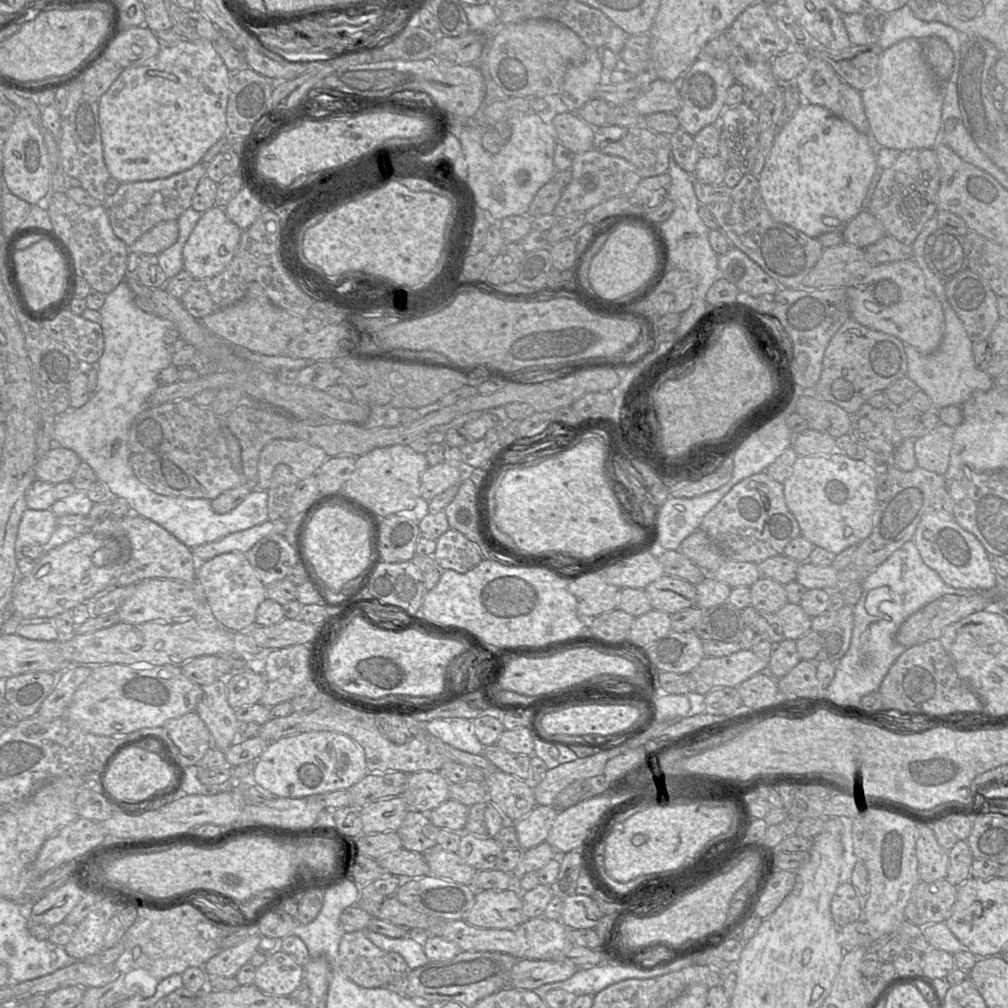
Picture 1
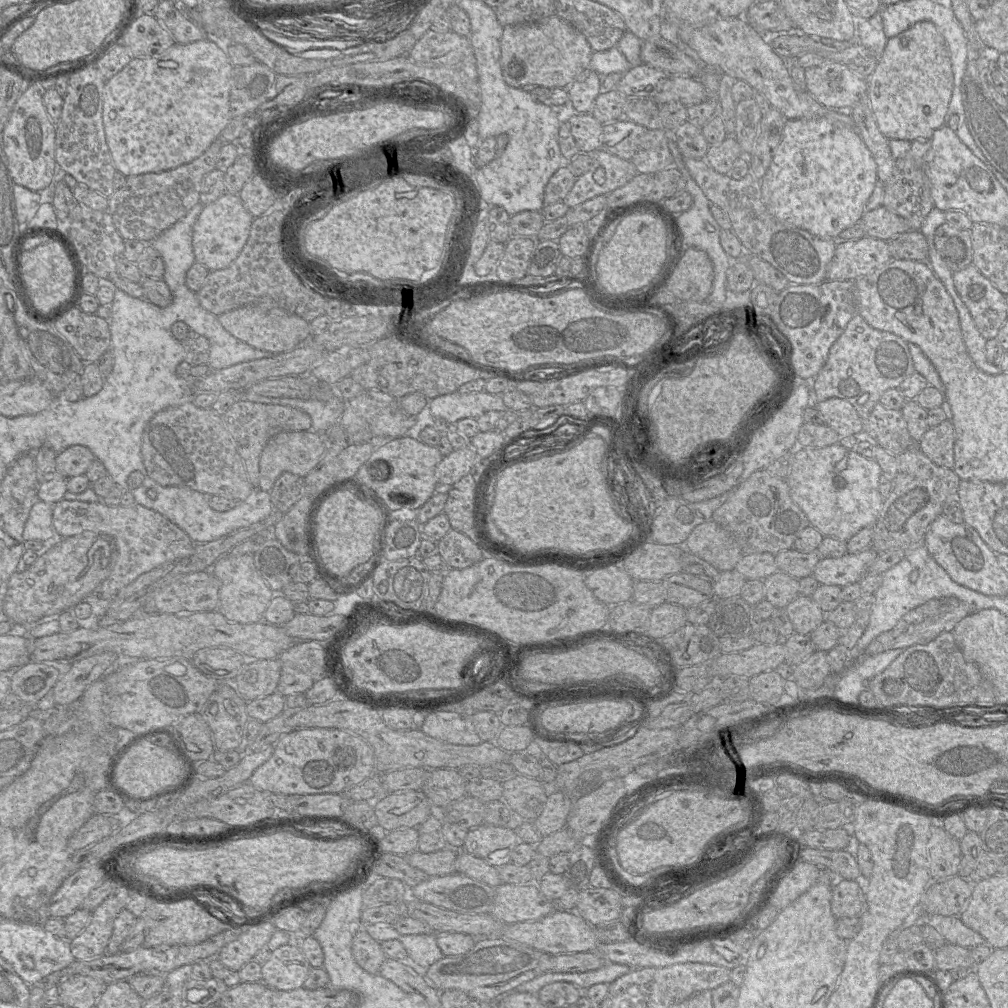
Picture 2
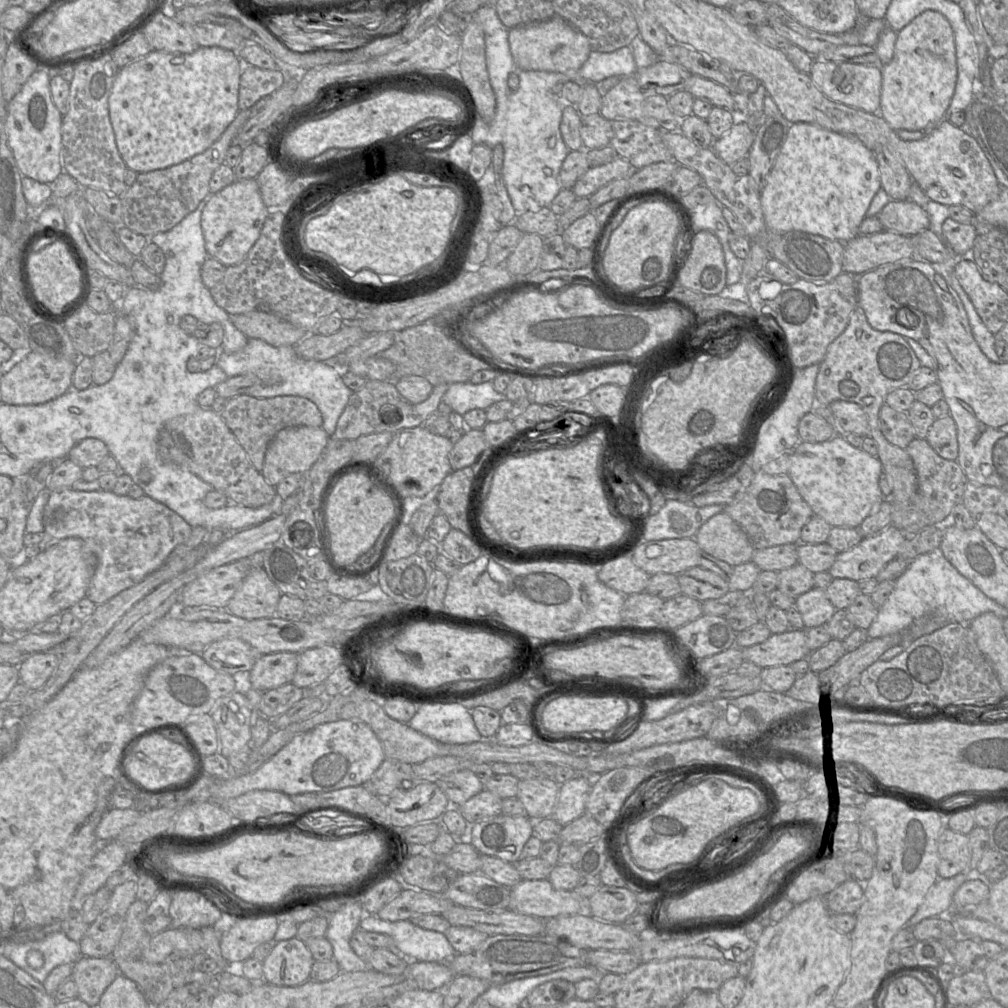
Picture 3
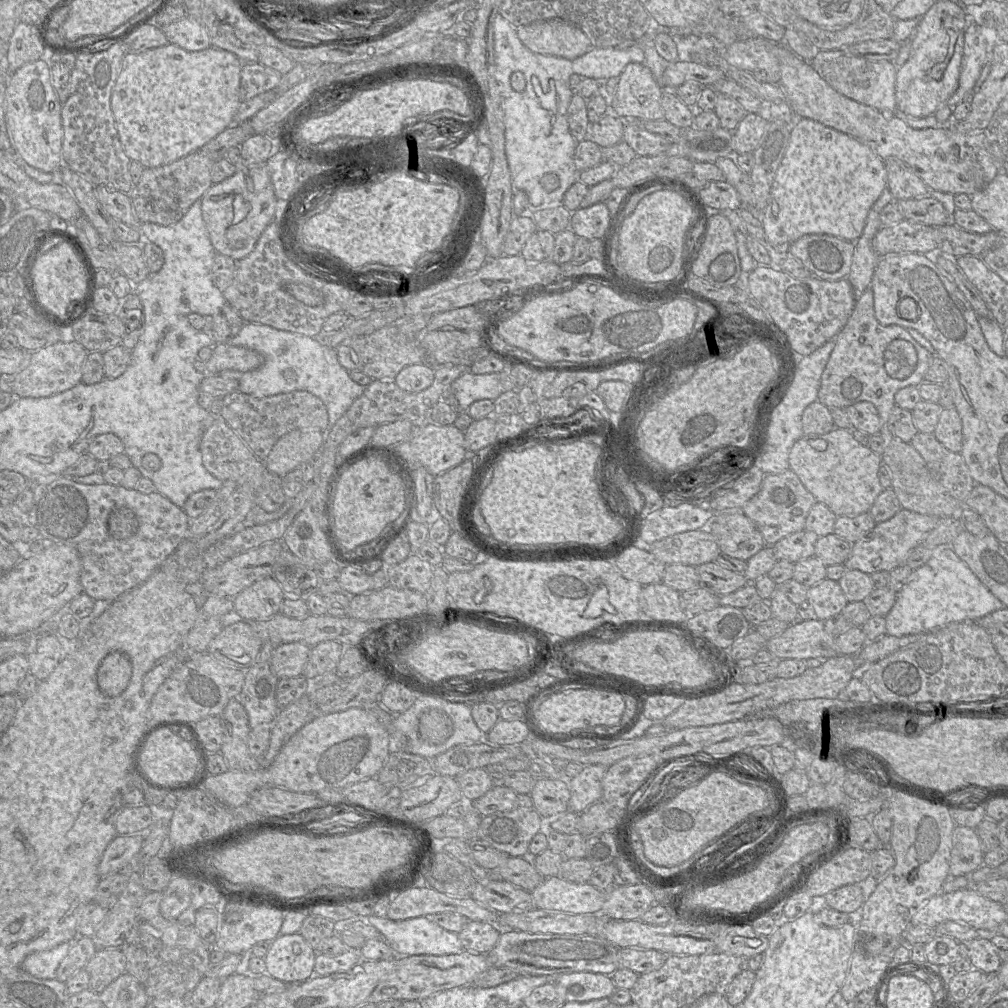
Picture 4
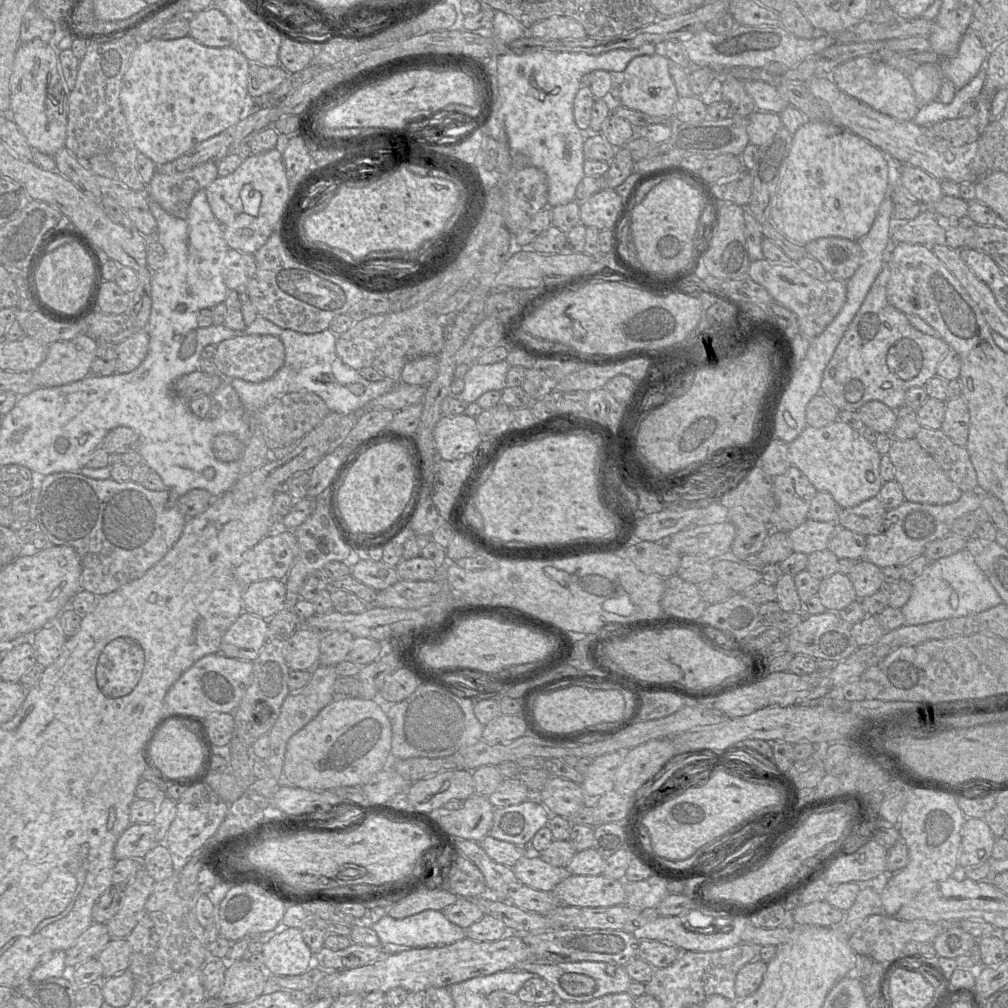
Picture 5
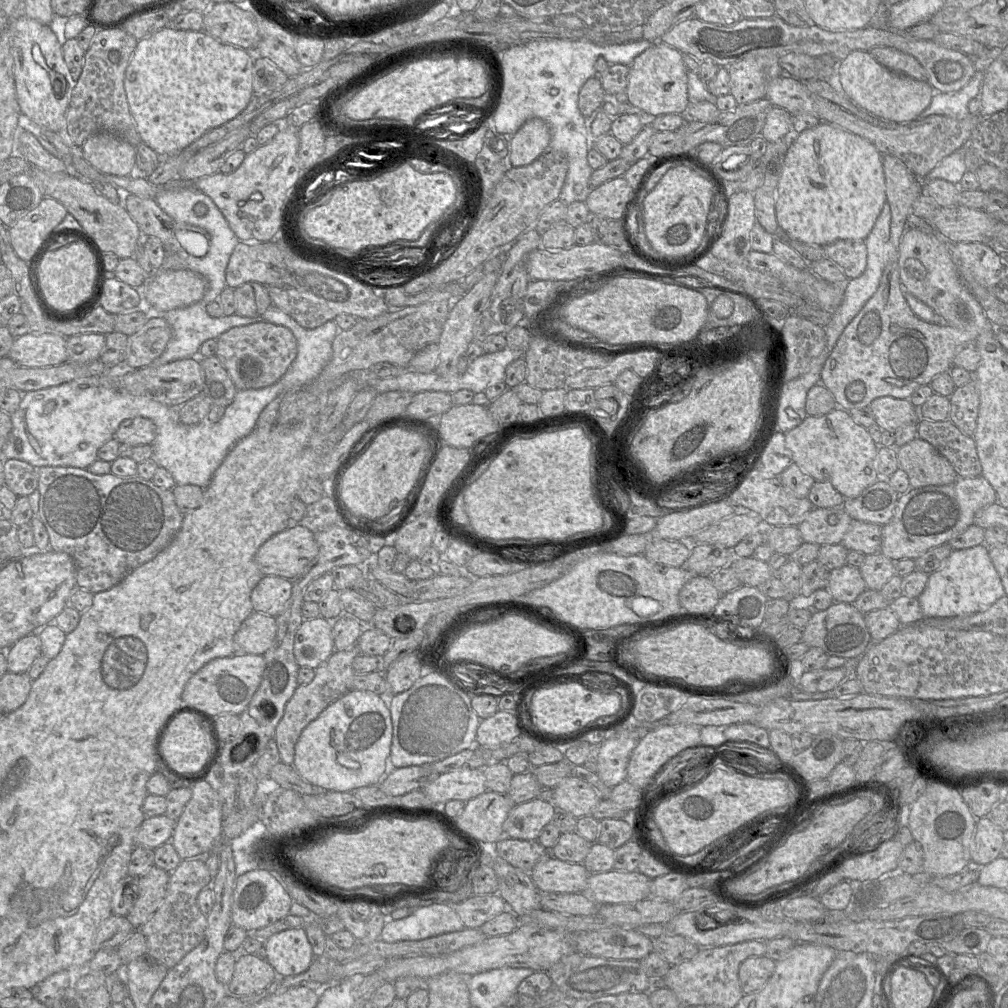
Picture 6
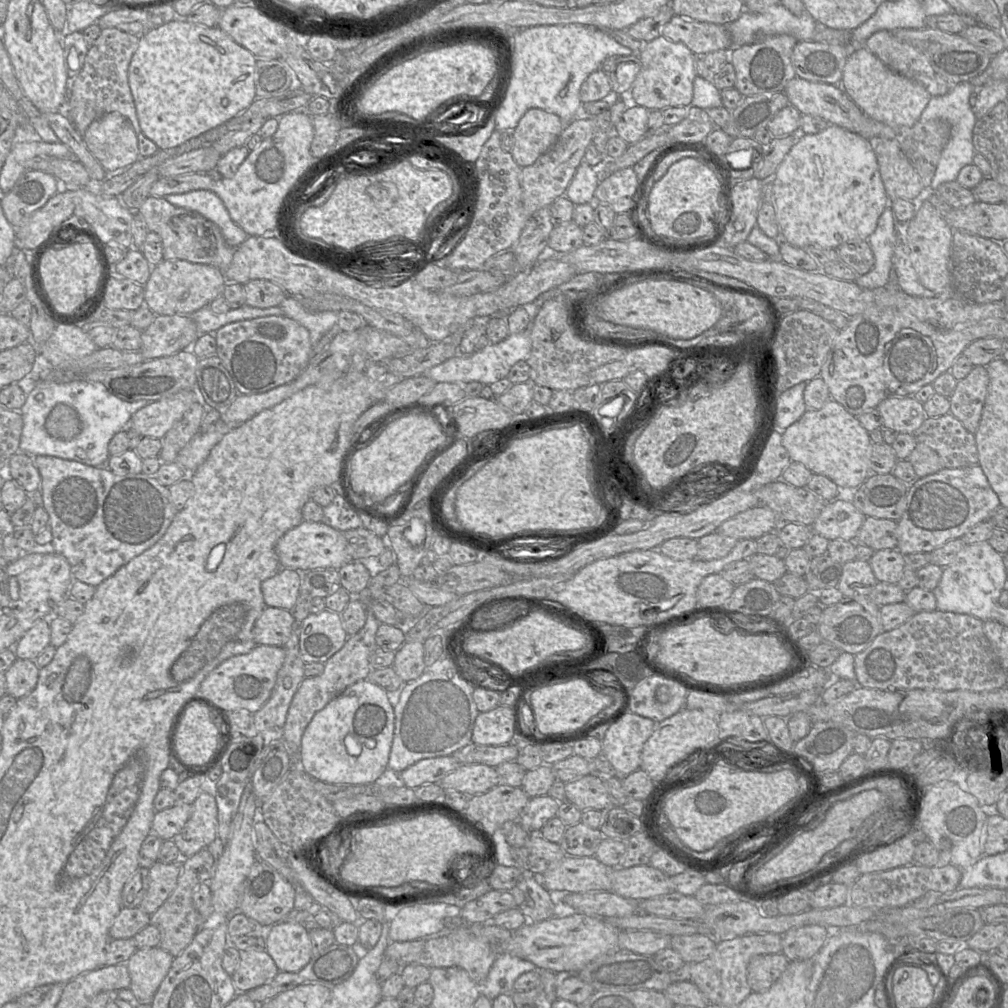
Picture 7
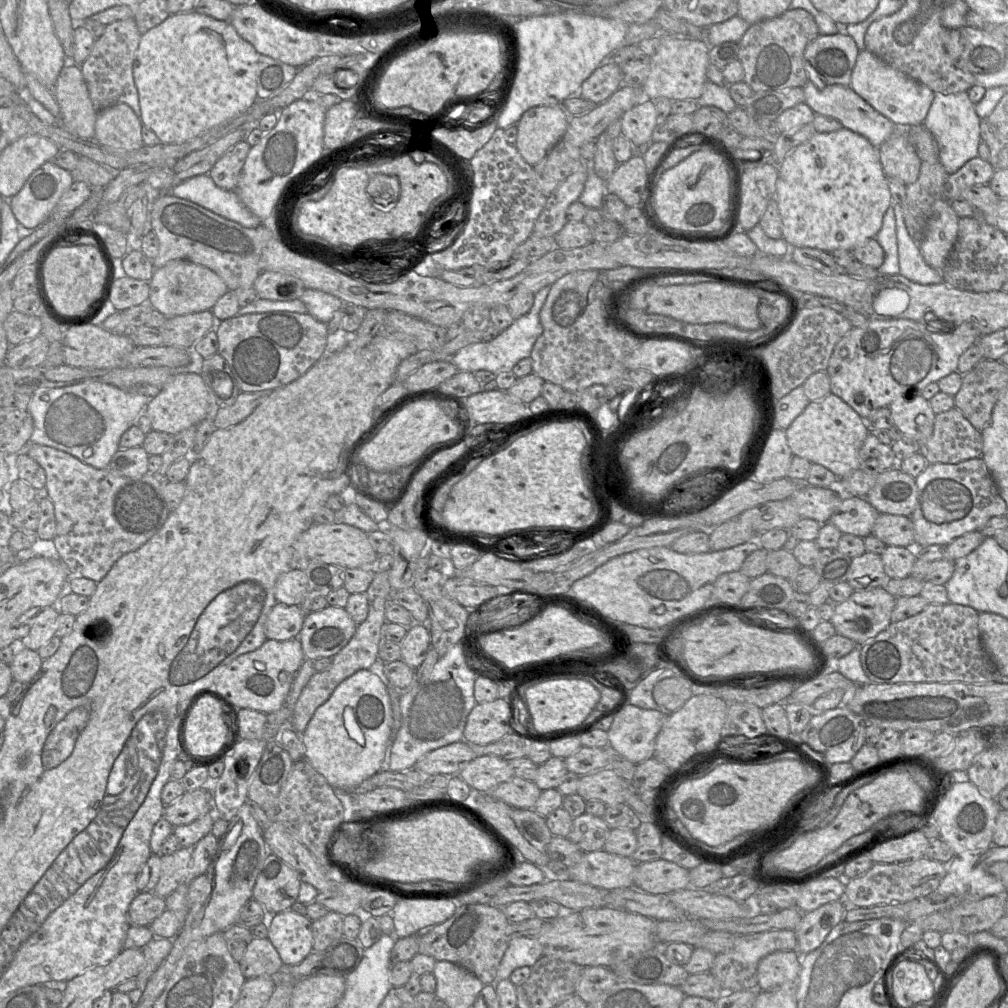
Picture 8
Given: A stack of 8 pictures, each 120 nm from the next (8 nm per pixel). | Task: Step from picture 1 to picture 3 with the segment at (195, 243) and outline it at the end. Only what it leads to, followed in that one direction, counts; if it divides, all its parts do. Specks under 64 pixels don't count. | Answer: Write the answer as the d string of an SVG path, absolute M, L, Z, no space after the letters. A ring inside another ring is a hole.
M256 178L235 180L210 194L201 213L201 228L208 257L217 259L226 267L242 262L258 239L268 213Z

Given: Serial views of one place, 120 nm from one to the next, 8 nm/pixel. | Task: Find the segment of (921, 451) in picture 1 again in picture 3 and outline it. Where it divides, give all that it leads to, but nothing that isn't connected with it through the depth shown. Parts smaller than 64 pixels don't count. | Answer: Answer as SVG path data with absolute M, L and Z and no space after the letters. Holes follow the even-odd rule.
M950 415L936 419L929 428L925 439L942 458L947 460L957 459L957 426Z

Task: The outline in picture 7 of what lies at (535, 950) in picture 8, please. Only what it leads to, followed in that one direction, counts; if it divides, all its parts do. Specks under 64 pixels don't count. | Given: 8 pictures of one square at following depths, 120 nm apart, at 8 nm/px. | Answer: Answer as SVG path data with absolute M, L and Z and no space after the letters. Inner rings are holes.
M501 952L493 963L487 978L478 984L480 995L494 1000L500 994L512 994L515 980L523 973L536 969L535 964L528 960Z

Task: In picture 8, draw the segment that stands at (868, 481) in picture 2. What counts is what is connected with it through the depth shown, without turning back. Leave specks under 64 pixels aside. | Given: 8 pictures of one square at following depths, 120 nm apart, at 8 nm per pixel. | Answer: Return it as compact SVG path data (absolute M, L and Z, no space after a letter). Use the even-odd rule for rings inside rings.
M833 393L821 400L810 401L785 431L793 455L826 467L838 478L861 467L859 450L870 433L866 421Z

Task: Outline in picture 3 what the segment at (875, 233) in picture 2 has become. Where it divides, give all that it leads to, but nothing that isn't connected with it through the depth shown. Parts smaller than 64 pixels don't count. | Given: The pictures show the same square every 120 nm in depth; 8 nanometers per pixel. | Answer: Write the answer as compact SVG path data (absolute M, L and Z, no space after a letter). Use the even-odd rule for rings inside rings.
M909 200L890 202L877 214L883 231L890 231L904 236L913 236L930 225L927 211Z

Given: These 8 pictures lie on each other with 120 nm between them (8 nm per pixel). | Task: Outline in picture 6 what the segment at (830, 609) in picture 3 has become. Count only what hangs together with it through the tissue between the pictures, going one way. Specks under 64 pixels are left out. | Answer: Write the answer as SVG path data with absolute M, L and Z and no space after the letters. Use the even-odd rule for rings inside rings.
M848 564L830 571L825 588L832 595L834 602L851 604L867 589L860 569Z

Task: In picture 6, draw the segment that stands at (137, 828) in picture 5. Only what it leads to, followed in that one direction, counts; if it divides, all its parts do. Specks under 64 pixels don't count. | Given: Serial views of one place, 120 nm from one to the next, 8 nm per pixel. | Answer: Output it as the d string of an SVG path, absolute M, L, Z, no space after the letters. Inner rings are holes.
M165 814L146 817L135 835L135 846L156 849L166 842L170 842L176 821Z

